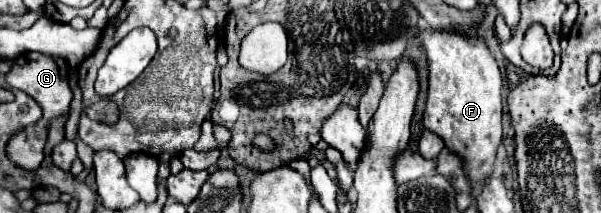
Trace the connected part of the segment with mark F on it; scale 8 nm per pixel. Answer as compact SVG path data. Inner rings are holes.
M428 29L418 31L416 37L426 49L430 67L424 127L440 135L446 149L462 157L472 191L478 191L478 181L492 175L496 151L502 143L502 77L496 59L478 37L468 39L454 31Z

